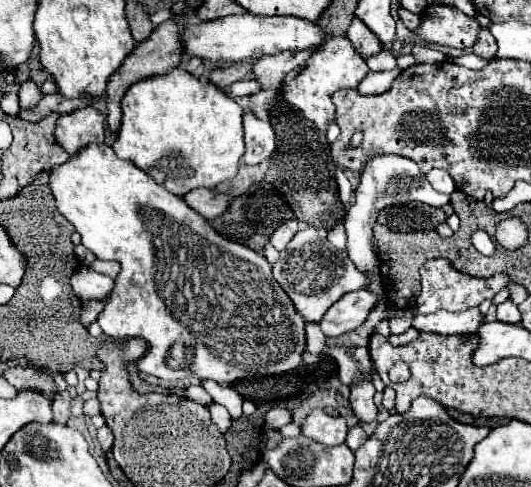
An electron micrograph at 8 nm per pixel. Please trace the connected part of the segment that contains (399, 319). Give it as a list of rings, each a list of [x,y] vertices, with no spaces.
[[[399,309],[391,321],[389,321],[389,329],[391,329],[391,335],[399,335],[399,333],[405,333],[409,327],[411,327],[411,315],[413,311],[411,309]]]

